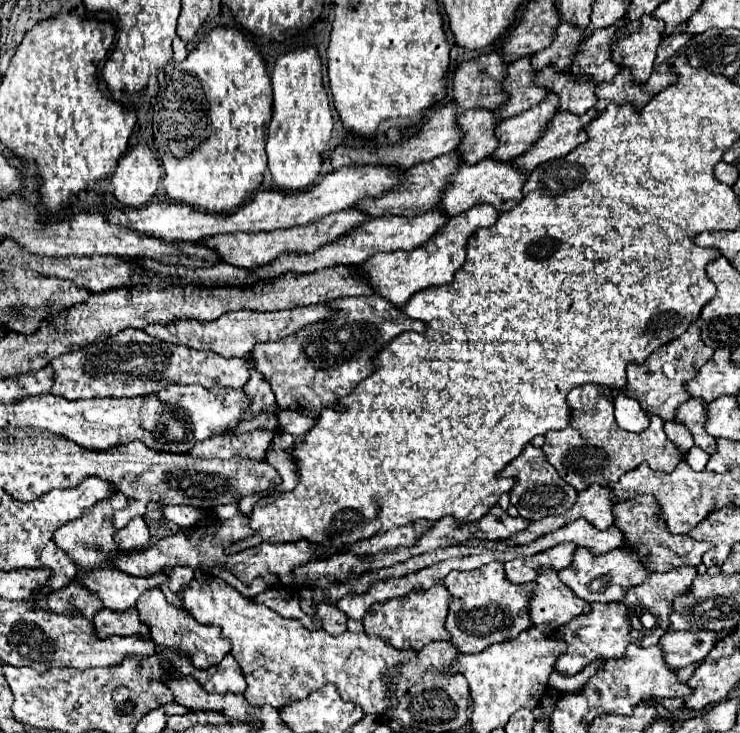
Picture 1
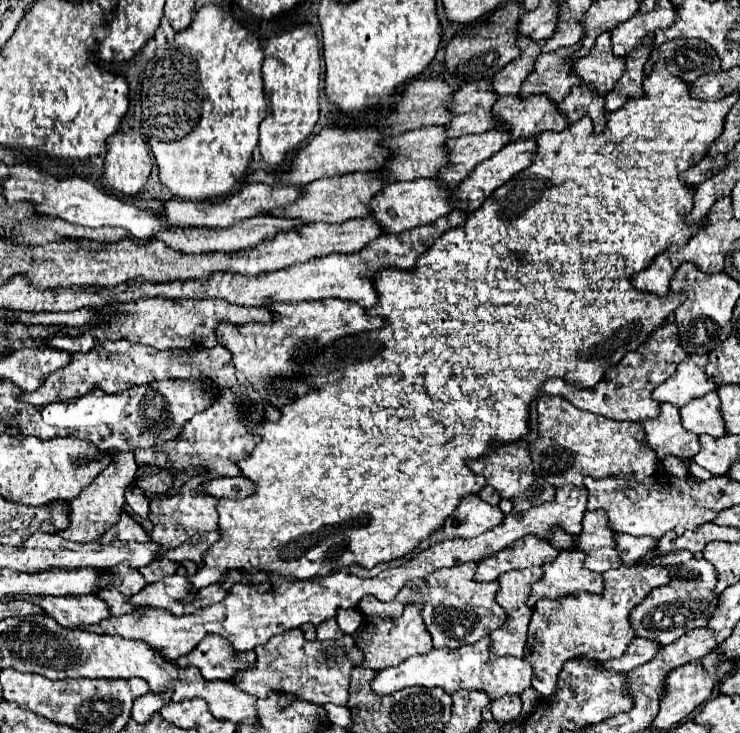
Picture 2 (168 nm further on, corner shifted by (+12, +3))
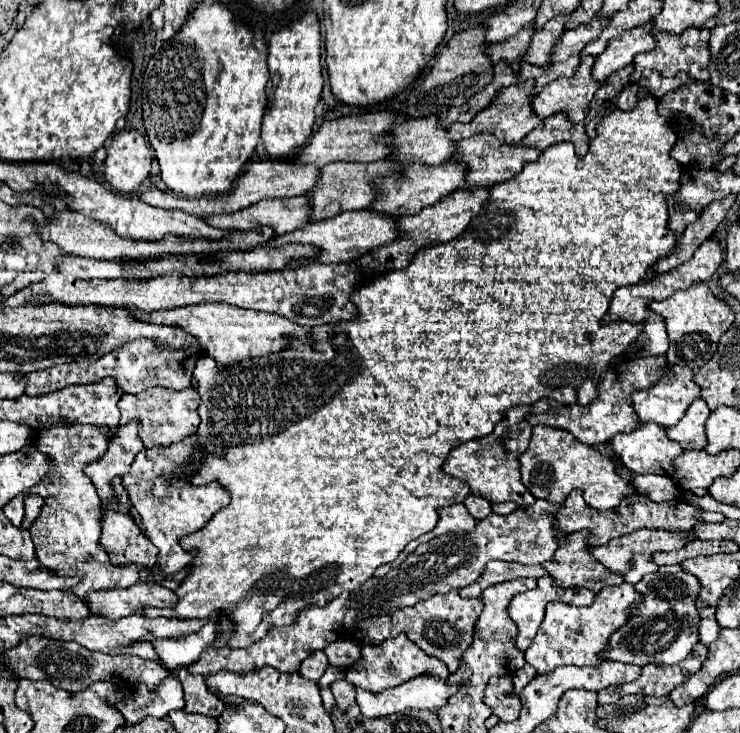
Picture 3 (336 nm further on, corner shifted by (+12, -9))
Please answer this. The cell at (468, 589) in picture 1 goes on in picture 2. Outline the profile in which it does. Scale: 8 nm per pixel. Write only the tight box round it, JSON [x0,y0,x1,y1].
[358,564,506,648]

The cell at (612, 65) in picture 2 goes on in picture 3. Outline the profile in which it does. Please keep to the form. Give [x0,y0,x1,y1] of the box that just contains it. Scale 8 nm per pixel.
[532,56,600,124]

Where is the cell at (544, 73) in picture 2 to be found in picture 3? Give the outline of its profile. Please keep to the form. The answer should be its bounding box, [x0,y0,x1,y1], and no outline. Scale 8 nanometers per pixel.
[446,80,542,144]

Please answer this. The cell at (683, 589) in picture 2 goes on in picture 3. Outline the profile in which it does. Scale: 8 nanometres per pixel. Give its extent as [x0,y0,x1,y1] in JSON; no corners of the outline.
[604,572,700,666]

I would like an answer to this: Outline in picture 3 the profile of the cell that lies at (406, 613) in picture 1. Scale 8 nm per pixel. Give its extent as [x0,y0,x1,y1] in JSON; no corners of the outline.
[346,634,450,692]

